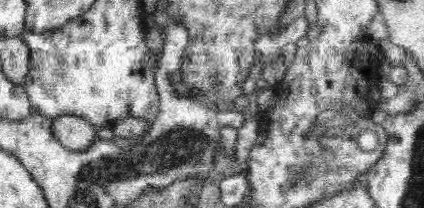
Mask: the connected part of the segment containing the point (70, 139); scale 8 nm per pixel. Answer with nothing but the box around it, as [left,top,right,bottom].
[51,115,97,151]

